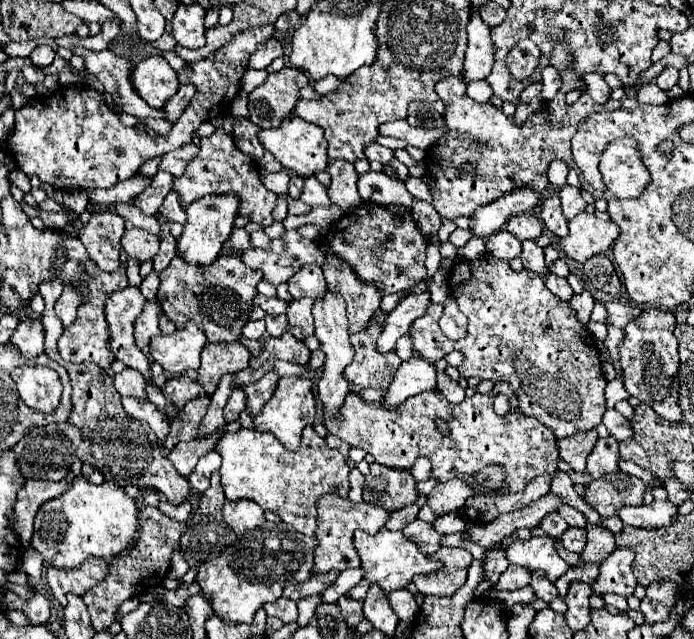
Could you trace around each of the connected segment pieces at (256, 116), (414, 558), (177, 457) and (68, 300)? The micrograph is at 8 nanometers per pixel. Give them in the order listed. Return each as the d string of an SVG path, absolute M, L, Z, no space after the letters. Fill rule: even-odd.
M295 67L269 75L263 85L249 93L249 119L261 129L279 127L299 101L299 91L307 85L307 75Z
M383 527L379 533L369 535L369 533L357 529L353 541L355 541L357 553L361 557L361 565L365 569L365 577L361 579L361 583L349 591L349 595L353 599L365 599L365 593L367 593L369 585L373 585L373 583L379 583L381 589L385 589L385 593L391 593L395 589L407 587L415 575L437 573L443 567L441 561L433 561L429 555L425 555L419 549L419 545L415 541L411 541L403 531L389 531Z
M225 425L217 431L217 433L211 433L207 437L197 437L193 441L187 441L187 443L177 443L173 447L173 451L169 453L169 459L173 463L173 467L183 475L183 477L189 477L189 473L195 469L199 457L207 455L209 451L215 449L219 437L225 433Z
M73 283L63 287L61 297L55 301L55 315L61 319L63 327L69 327L77 319L77 309L83 305L83 293Z

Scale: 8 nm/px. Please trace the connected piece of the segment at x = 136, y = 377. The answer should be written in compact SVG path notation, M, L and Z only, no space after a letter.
M129 367L123 373L115 375L115 387L121 397L135 397L139 401L145 399L145 383L141 381L141 373Z

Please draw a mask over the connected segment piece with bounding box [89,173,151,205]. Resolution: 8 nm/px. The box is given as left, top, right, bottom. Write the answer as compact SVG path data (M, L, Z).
M135 173L131 179L127 179L123 183L117 183L111 189L89 191L89 199L95 201L95 203L101 203L101 205L109 205L113 201L129 203L133 197L137 197L141 191L145 191L149 187L149 183L151 183L151 177Z

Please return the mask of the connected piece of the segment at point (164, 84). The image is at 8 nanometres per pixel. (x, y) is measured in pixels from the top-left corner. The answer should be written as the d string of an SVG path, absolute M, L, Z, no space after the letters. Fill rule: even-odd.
M151 55L141 61L131 77L135 91L155 109L163 109L167 99L173 97L179 89L177 71L161 55Z

